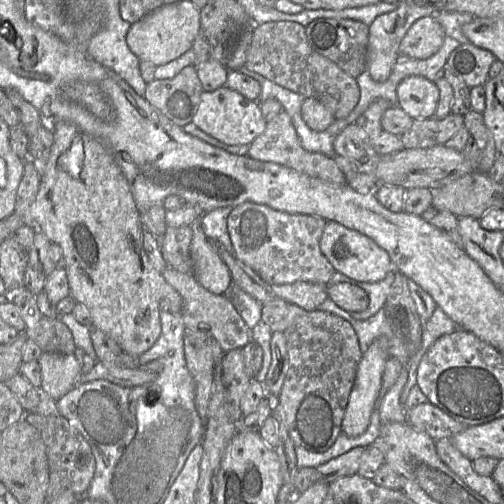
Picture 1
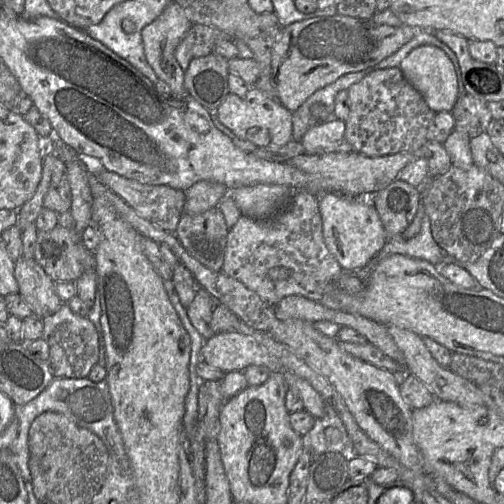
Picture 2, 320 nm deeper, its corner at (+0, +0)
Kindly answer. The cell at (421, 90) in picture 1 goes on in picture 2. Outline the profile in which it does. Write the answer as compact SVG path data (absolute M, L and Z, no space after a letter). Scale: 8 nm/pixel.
M433 45L419 46L401 61L399 68L436 114L453 110L459 98L458 83L453 63L443 50Z

